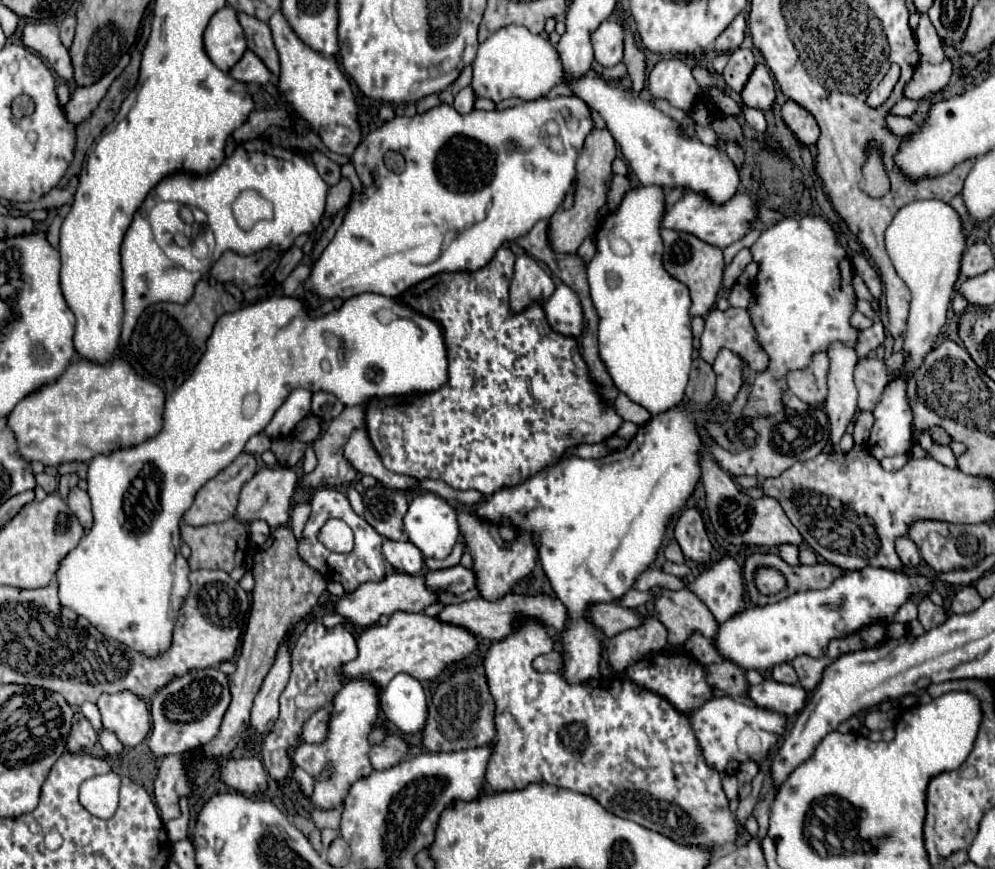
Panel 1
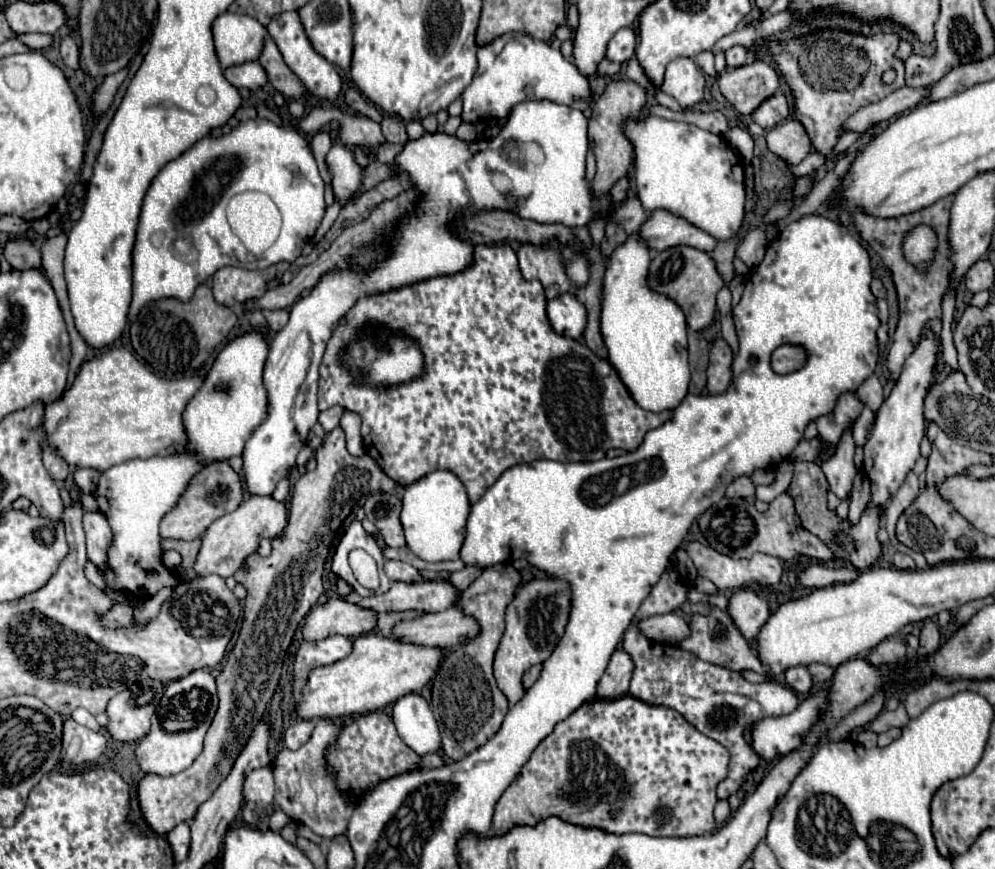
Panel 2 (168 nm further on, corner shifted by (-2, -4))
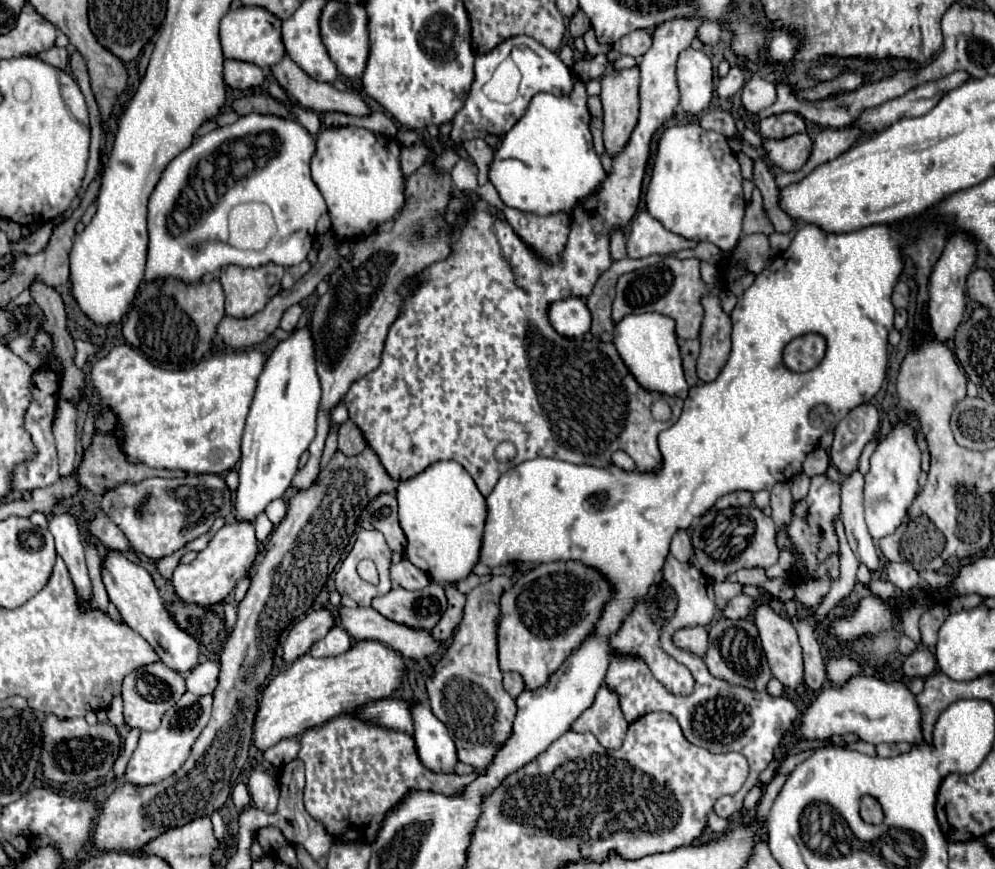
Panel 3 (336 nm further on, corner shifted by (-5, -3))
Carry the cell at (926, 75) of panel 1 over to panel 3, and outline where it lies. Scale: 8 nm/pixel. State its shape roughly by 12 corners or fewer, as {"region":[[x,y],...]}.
{"region":[[823,130],[799,172],[779,174],[777,186],[799,182],[813,168],[861,140],[859,130]]}

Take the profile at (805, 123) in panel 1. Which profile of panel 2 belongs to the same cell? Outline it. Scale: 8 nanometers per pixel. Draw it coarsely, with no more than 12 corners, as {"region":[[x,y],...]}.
{"region":[[796,119],[772,127],[768,149],[790,165],[812,149],[806,129]]}

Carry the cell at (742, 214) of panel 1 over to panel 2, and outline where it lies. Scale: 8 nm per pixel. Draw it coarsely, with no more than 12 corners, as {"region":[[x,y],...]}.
{"region":[[666,209],[640,235],[650,249],[690,245],[712,253],[716,237]]}

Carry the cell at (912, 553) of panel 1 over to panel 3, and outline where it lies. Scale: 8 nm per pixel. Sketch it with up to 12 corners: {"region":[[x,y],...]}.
{"region":[[907,562],[889,564],[887,580],[901,590],[921,582]]}

